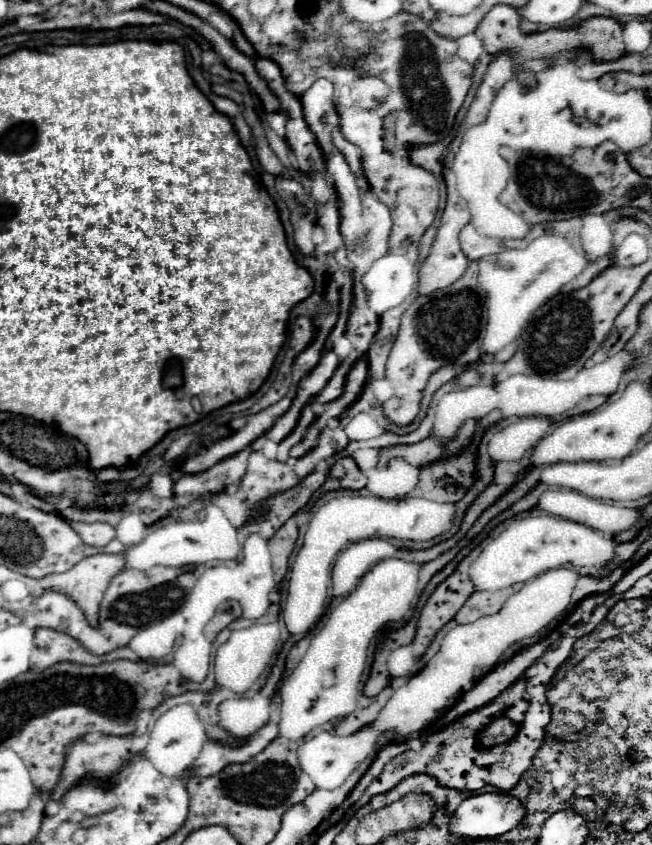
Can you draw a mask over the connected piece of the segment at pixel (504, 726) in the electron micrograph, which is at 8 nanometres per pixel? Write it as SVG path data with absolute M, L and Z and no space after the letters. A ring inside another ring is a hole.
M505 715L494 718L478 735L478 743L482 747L494 747L500 743L508 743L514 735L512 721Z

